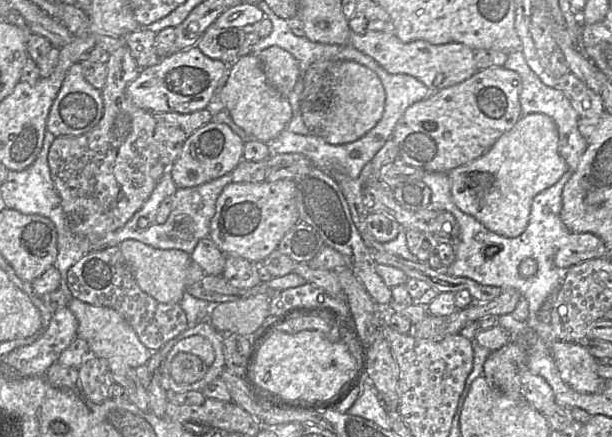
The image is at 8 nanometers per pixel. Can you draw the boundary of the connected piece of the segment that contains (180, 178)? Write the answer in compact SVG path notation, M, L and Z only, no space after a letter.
M214 120L187 137L178 158L170 168L177 188L199 186L231 173L243 159L244 142L225 123Z

